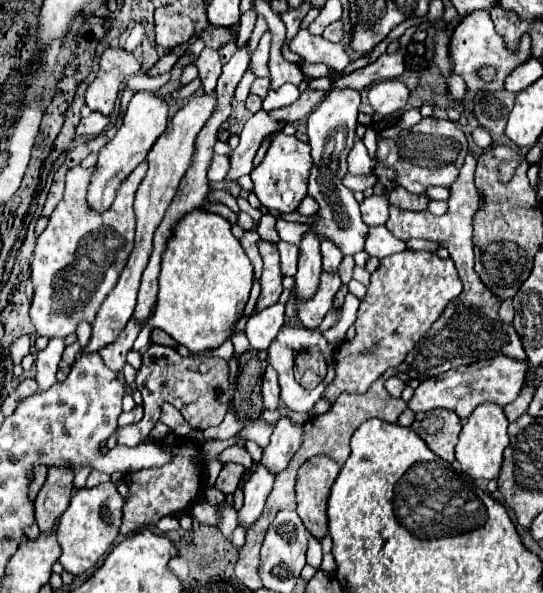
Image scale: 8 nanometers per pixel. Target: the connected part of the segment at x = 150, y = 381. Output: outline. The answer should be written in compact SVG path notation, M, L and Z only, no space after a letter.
M149 345L149 349L141 357L141 367L135 377L135 385L143 395L143 419L137 425L129 425L123 431L117 431L117 445L135 447L145 437L159 419L159 411L163 403L171 403L181 411L191 429L203 431L211 425L219 425L227 413L231 401L231 383L229 383L229 367L227 361L219 357L181 357L173 347Z

